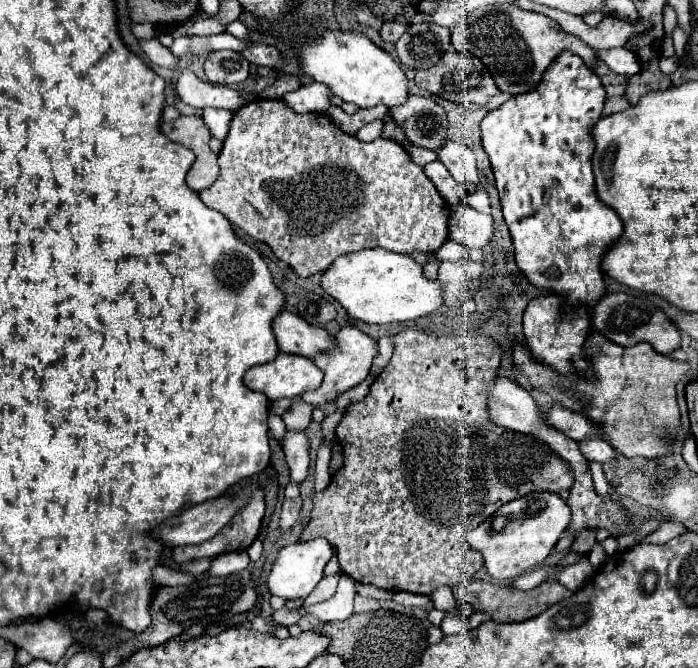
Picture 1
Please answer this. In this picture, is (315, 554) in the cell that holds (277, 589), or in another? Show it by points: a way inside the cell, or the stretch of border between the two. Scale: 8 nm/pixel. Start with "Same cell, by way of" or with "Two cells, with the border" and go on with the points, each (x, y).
Same cell, by way of (298, 574)

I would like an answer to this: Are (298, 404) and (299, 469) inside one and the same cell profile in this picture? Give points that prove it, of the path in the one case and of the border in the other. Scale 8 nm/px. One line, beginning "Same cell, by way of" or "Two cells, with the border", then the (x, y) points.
Two cells, with the border (286, 429), (305, 431)

